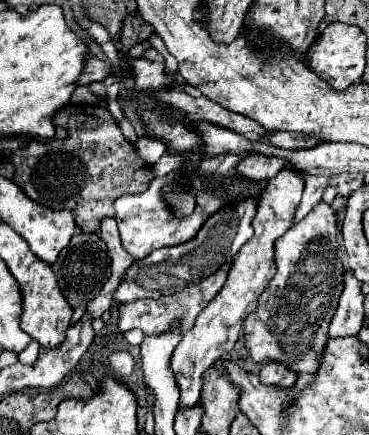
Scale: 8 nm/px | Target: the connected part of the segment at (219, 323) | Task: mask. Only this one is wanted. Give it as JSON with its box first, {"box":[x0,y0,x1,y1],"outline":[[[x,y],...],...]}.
{"box":[171,167,305,409],"outline":[[[285,167],[273,177],[273,181],[269,181],[265,191],[261,193],[261,199],[257,205],[257,215],[253,219],[253,229],[255,229],[253,239],[249,239],[249,243],[245,243],[245,247],[241,247],[241,251],[237,253],[237,257],[231,263],[231,271],[229,271],[229,277],[227,277],[223,289],[197,315],[193,329],[189,329],[181,337],[181,343],[175,347],[173,357],[171,357],[171,371],[177,379],[177,389],[181,393],[179,409],[193,407],[197,403],[199,391],[201,391],[201,375],[209,367],[213,367],[213,363],[217,359],[225,357],[233,349],[233,345],[239,337],[239,331],[241,331],[241,323],[245,321],[245,317],[249,313],[255,311],[257,297],[261,295],[261,291],[265,291],[265,287],[273,279],[275,267],[277,267],[275,259],[273,259],[275,239],[279,239],[293,225],[295,211],[297,211],[301,195],[303,195],[303,185],[305,185],[303,177],[305,175],[301,175],[301,171],[293,171],[293,167]]]}

